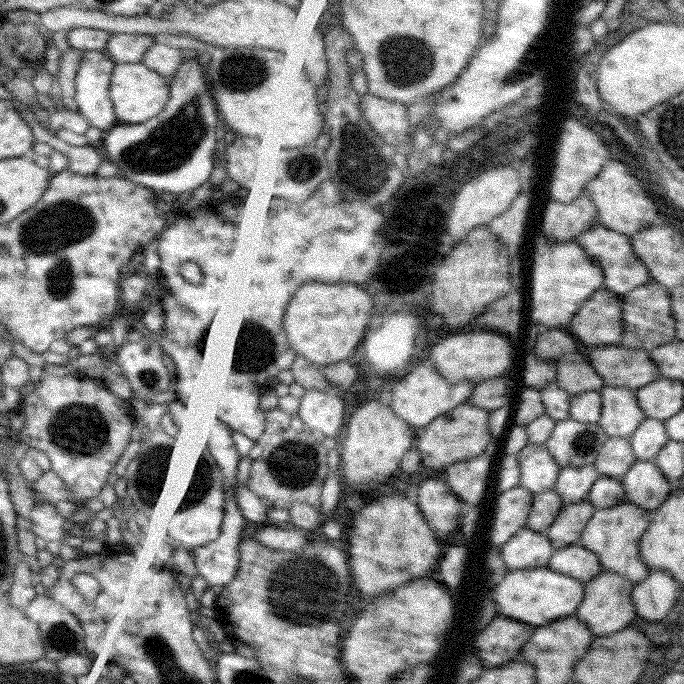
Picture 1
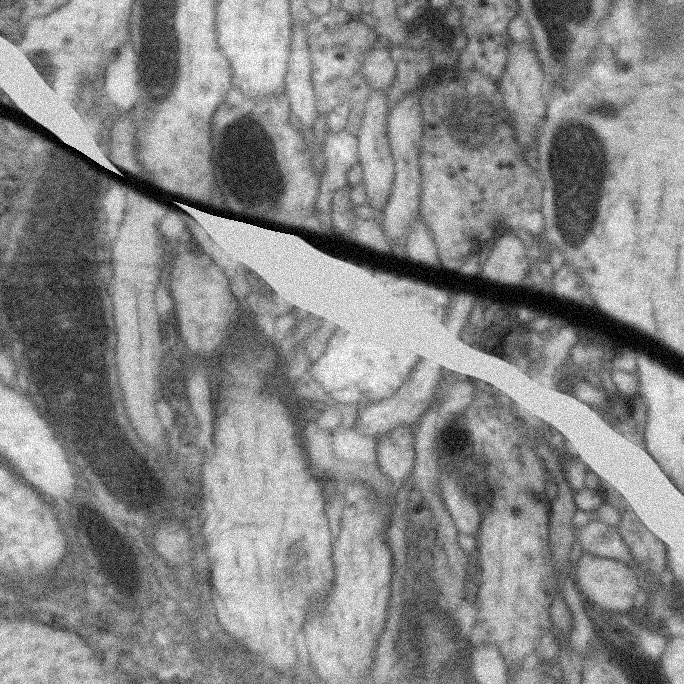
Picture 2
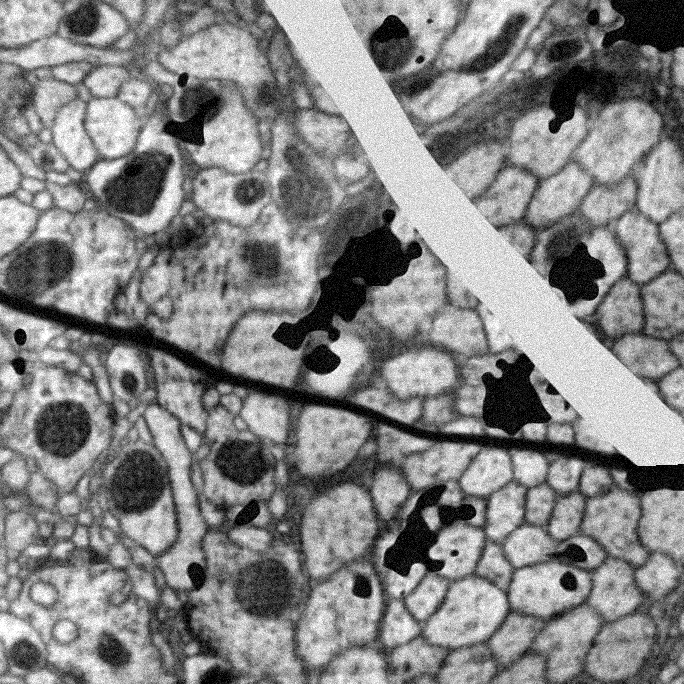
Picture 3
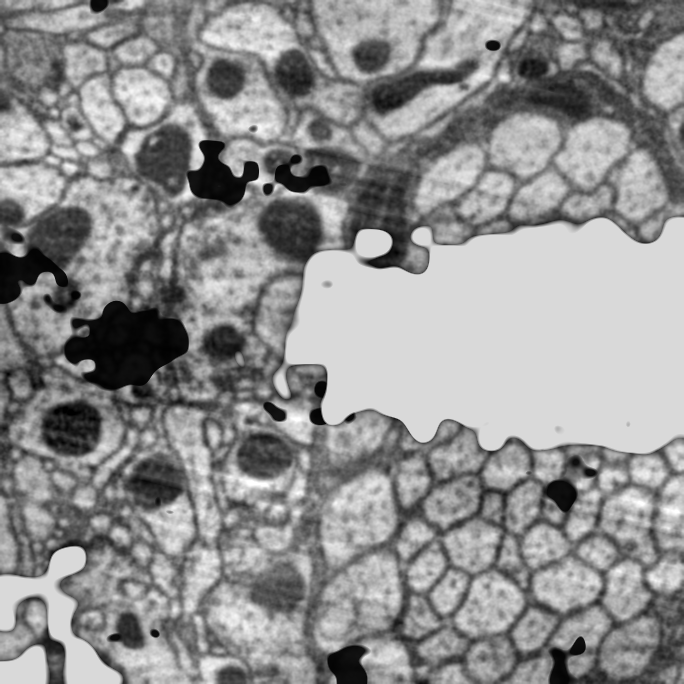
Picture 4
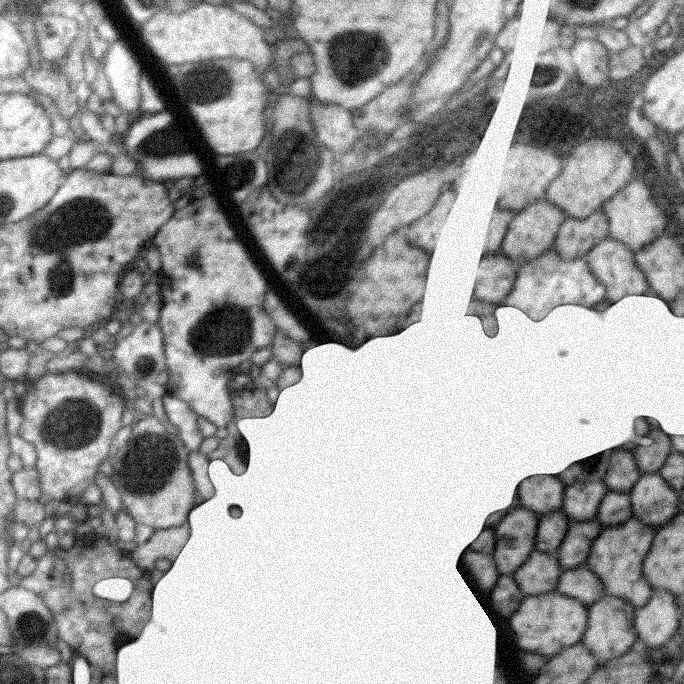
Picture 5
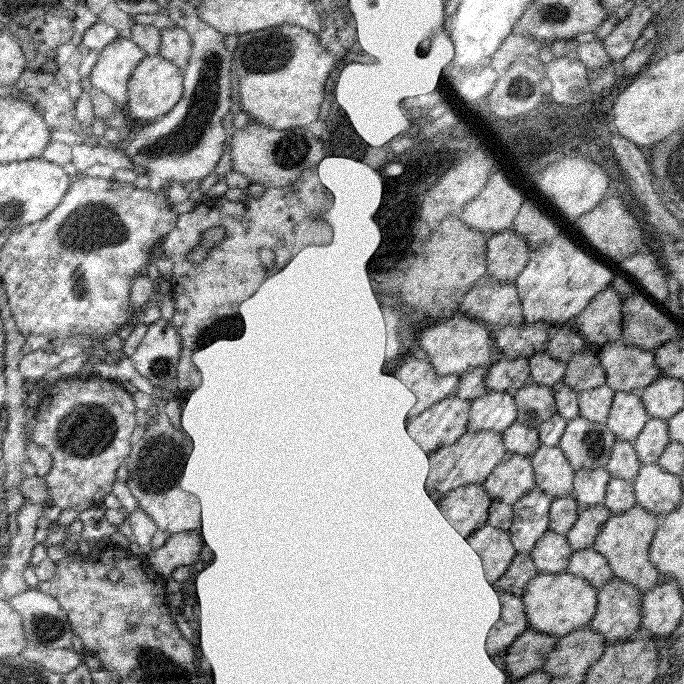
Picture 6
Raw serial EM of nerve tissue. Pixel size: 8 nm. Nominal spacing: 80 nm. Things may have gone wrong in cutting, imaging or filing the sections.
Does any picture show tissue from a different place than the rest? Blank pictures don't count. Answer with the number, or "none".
2

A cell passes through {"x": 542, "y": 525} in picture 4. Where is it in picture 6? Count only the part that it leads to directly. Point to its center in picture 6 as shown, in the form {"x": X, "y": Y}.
{"x": 553, "y": 554}

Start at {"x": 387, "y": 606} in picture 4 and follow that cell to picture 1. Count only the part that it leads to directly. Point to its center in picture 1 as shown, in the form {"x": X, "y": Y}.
{"x": 411, "y": 627}

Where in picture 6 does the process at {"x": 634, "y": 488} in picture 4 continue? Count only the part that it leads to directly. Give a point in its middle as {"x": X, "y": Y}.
{"x": 626, "y": 541}

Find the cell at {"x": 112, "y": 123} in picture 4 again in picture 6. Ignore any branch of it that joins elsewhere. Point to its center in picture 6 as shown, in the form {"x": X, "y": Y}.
{"x": 116, "y": 64}

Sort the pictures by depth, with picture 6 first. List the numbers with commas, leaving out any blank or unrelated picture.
6, 5, 1, 3, 4

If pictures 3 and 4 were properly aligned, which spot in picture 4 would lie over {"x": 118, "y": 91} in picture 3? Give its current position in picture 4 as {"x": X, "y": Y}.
{"x": 149, "y": 60}

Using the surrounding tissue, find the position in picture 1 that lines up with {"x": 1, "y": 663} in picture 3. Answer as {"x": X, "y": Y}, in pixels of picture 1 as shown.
{"x": 40, "y": 649}

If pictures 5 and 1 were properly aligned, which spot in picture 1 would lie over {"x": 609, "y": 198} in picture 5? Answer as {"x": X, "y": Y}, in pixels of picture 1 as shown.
{"x": 589, "y": 188}

